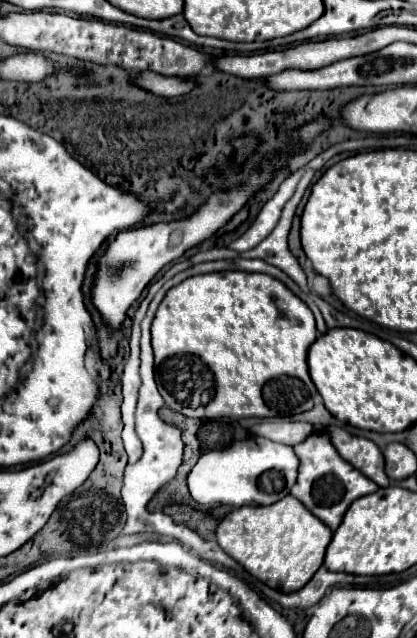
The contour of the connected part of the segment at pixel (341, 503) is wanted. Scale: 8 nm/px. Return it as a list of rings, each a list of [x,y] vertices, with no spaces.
[[[314,433],[308,439],[304,439],[302,443],[294,445],[292,449],[294,449],[296,457],[300,459],[300,467],[298,467],[298,481],[292,487],[290,495],[294,495],[298,501],[302,501],[302,505],[310,513],[314,513],[318,519],[322,519],[332,531],[336,531],[336,527],[340,525],[340,521],[352,501],[380,489],[376,483],[372,483],[368,477],[364,477],[360,471],[356,471],[348,461],[340,459],[338,451],[332,447],[328,435],[324,435],[324,433]]]

